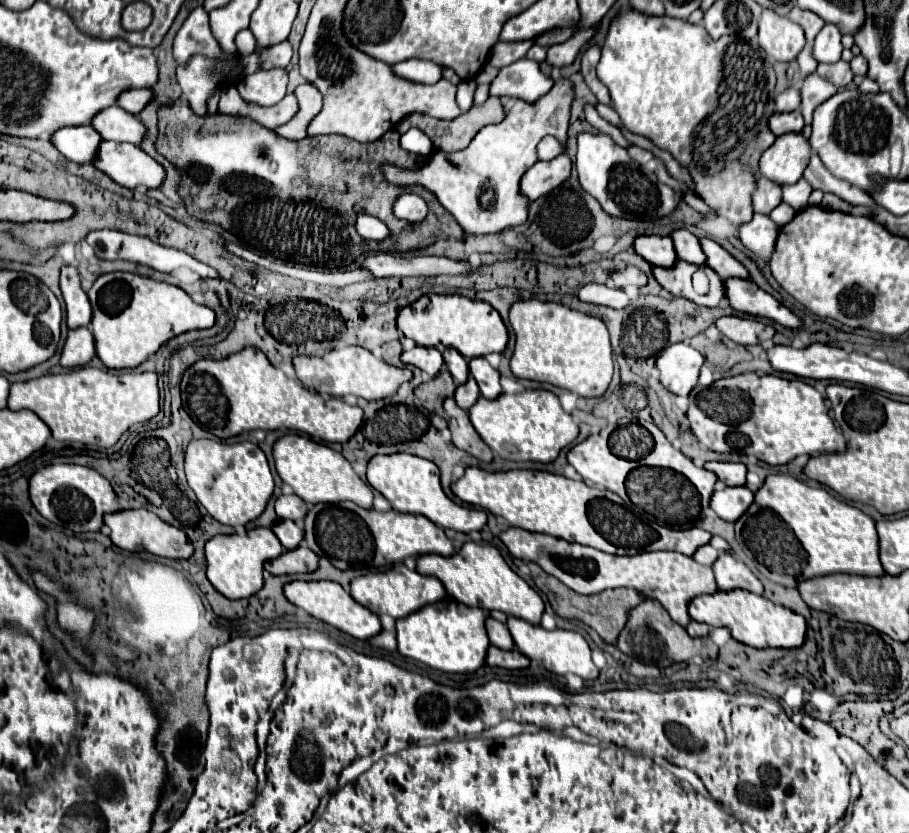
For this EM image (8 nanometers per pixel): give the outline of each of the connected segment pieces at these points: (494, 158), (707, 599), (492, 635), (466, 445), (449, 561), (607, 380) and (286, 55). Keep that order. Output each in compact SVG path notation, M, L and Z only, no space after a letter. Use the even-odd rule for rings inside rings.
M555 76L555 86L549 90L549 94L545 94L535 104L525 104L523 100L519 100L513 106L513 110L507 112L501 124L485 126L473 138L469 148L453 154L435 150L429 156L429 162L419 170L403 170L387 164L383 166L383 172L387 180L393 184L399 186L421 184L433 194L437 194L439 202L453 214L453 218L461 224L461 228L467 234L481 234L481 236L497 234L507 228L521 226L529 216L529 200L537 200L539 196L561 186L571 176L573 164L567 154L561 154L563 152L561 144L567 146L571 102L573 102L571 82ZM553 136L561 140L561 144ZM535 156L547 162L535 162ZM519 180L521 180L521 190L519 190Z
M731 590L697 596L689 604L689 614L695 622L703 622L715 628L729 628L731 636L753 648L799 648L805 642L807 622L801 614L795 614L771 600L745 590Z
M491 616L487 618L487 634L489 634L489 640L491 640L493 646L497 646L497 648L501 648L501 650L513 650L515 642L513 642L507 626L501 624L501 622L497 622L497 620L491 618Z
M453 398L445 400L445 416L449 422L449 430L453 434L453 444L471 456L475 456L481 462L493 460L493 450L481 440L481 436L475 432L469 414L461 408L457 408Z
M467 542L453 556L439 556L439 554L419 556L417 572L423 576L439 578L447 594L457 602L463 602L467 606L479 606L485 610L501 610L509 616L523 618L535 626L541 622L541 614L545 610L541 596L507 566L507 562L503 560L503 556L495 546L481 546L475 542Z
M519 300L511 306L509 312L511 326L515 330L515 354L511 358L511 372L523 380L547 382L569 392L575 392L581 398L599 398L611 384L613 378L613 358L611 358L611 342L607 326L601 318L571 310L563 304L555 302L539 302L539 300Z
M281 42L269 48L259 48L259 56L261 56L261 66L259 70L273 70L273 68L285 68L287 62L291 60L291 44L289 42Z

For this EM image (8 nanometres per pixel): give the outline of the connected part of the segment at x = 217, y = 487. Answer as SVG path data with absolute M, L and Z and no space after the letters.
M193 440L185 452L185 474L205 510L217 522L233 528L259 518L275 486L263 450L251 442L225 444L215 440Z

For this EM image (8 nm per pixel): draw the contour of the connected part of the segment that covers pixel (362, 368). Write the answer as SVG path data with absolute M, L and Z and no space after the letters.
M347 346L341 350L331 350L323 358L297 356L293 360L293 364L297 370L297 378L301 380L303 386L307 386L309 390L317 390L321 394L325 392L325 394L337 396L337 398L343 398L347 394L355 394L365 400L381 400L381 398L395 394L397 388L403 382L411 380L411 376L413 376L411 370L391 366L385 360L375 358L369 350L365 350L361 346Z

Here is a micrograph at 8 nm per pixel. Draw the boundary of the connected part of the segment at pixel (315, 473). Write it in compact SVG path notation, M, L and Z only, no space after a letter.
M287 434L275 442L273 458L281 480L289 484L293 492L307 504L333 504L351 500L361 508L373 506L373 488L355 474L347 458L325 444L317 444L299 434Z

